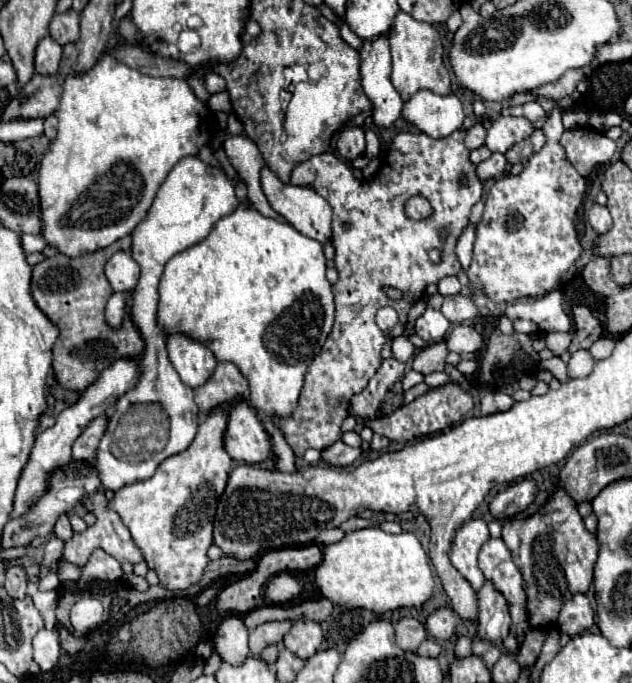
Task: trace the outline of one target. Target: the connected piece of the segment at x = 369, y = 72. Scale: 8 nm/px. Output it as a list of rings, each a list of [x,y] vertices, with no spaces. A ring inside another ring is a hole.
[[[385,35],[365,39],[361,47],[361,85],[373,101],[373,121],[377,127],[389,127],[401,117],[403,99],[391,79],[391,51]]]

